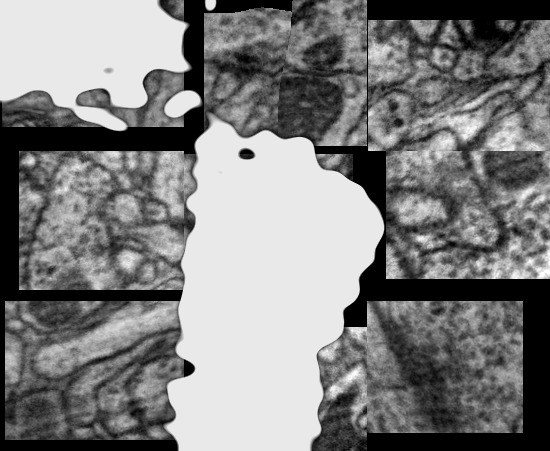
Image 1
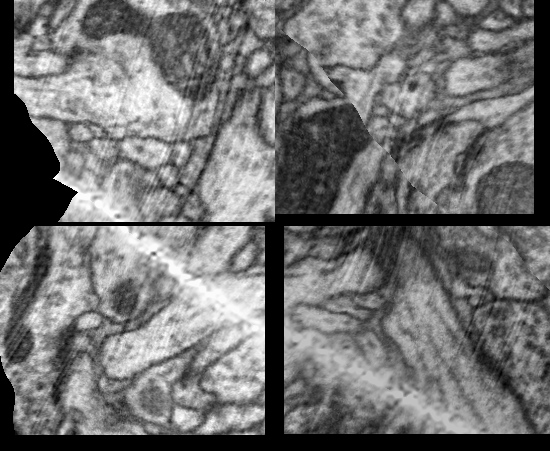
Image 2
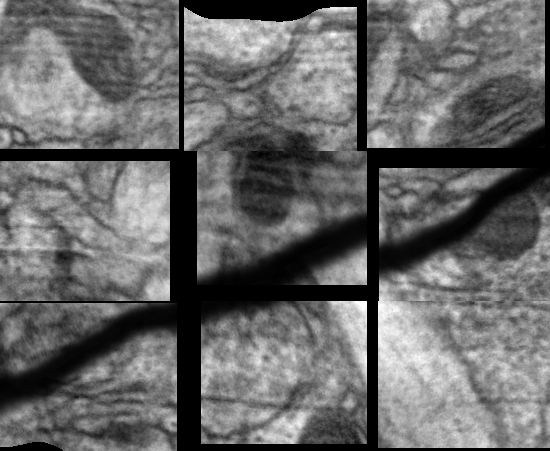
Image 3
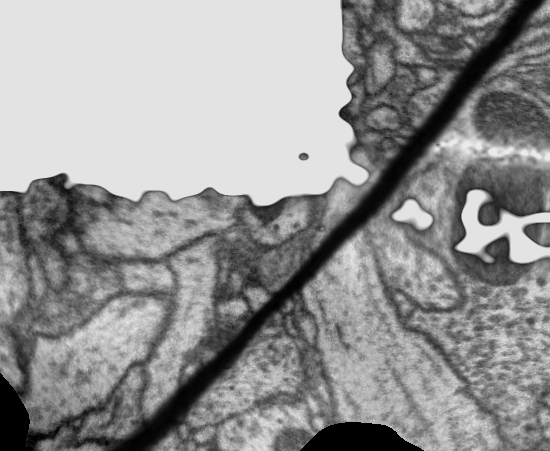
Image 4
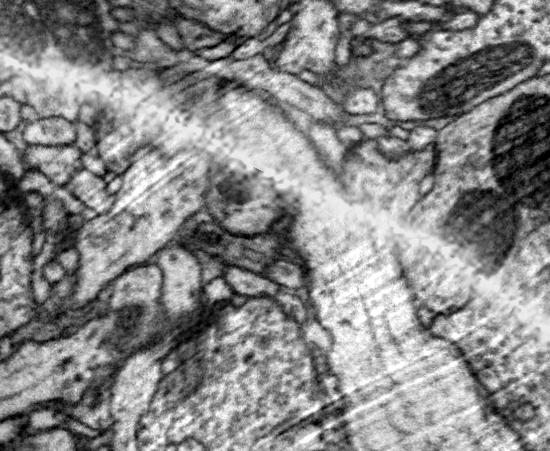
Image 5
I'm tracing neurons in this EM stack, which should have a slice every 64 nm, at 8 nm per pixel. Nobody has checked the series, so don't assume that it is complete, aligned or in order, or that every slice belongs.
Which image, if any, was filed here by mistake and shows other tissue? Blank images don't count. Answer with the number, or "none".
none

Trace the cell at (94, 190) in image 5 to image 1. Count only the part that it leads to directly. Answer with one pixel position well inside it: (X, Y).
(161, 239)

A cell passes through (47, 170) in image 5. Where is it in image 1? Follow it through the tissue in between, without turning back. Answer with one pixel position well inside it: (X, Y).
(123, 209)

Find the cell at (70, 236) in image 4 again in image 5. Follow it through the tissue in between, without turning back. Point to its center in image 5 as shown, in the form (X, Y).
(69, 259)

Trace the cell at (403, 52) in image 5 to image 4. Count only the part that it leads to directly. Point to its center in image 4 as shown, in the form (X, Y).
(425, 76)

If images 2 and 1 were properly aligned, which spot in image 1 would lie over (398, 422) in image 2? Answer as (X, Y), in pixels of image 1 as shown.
(326, 410)

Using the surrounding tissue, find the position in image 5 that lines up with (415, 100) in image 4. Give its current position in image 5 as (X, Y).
(398, 81)

